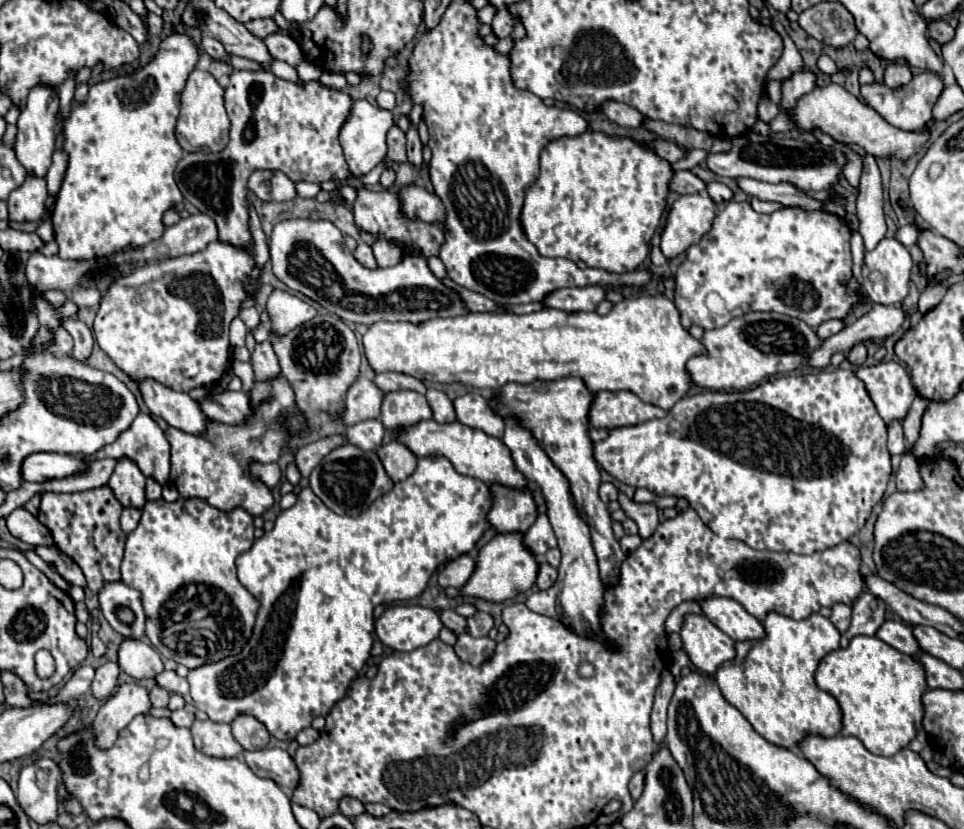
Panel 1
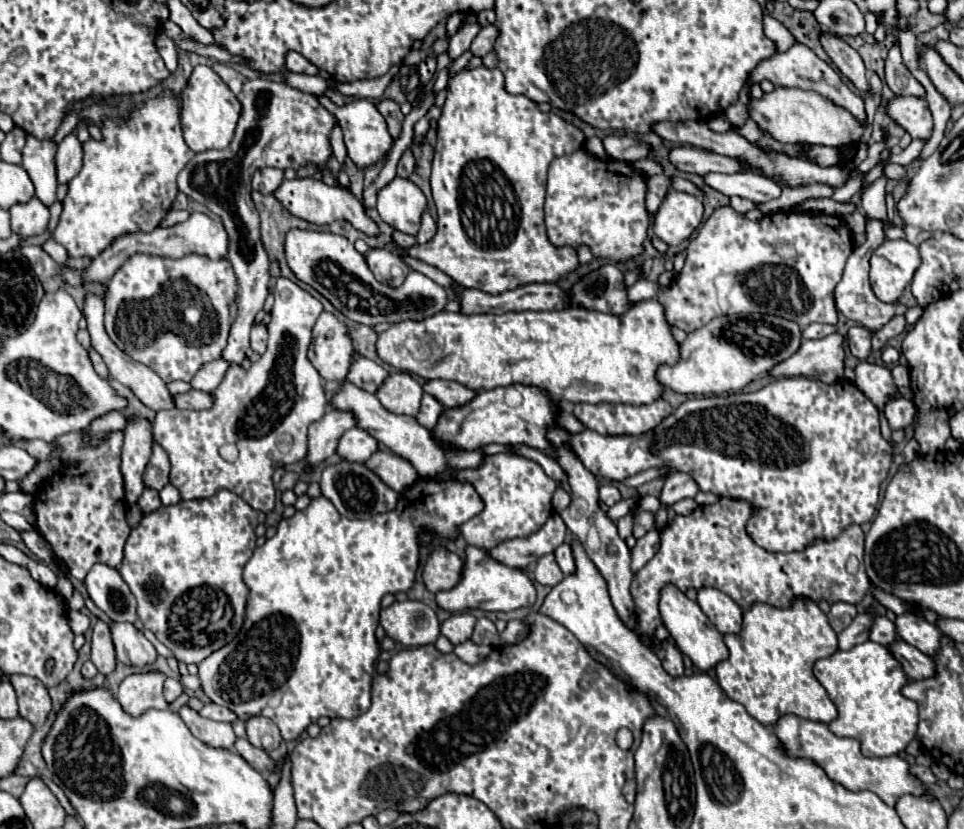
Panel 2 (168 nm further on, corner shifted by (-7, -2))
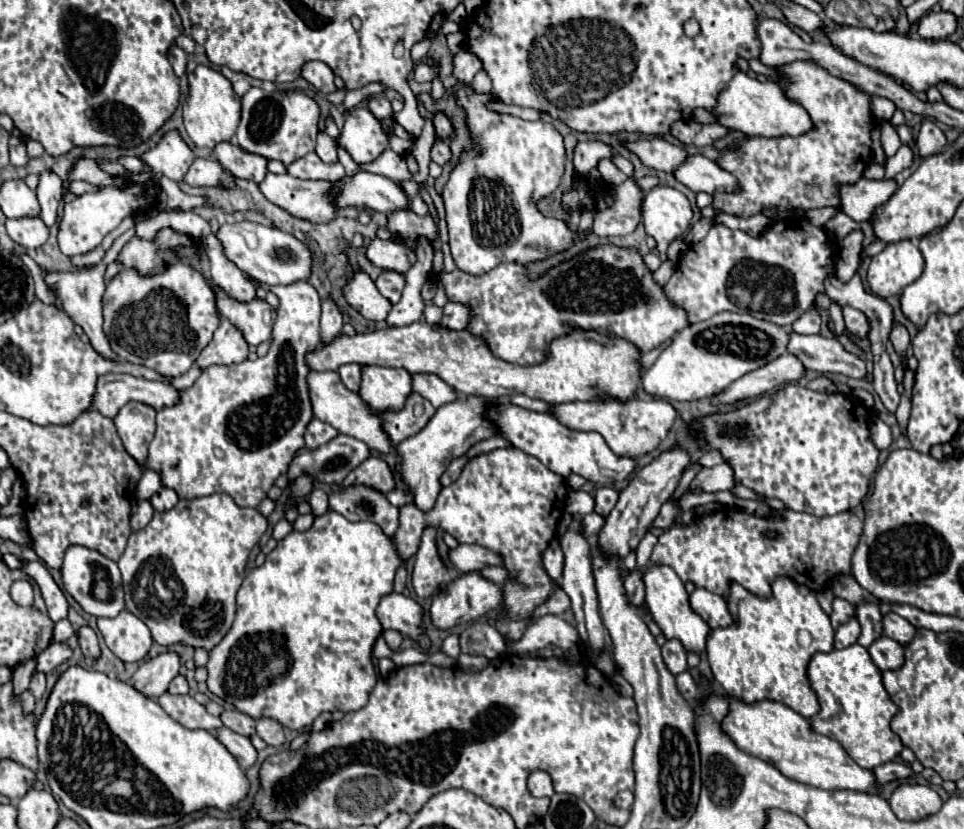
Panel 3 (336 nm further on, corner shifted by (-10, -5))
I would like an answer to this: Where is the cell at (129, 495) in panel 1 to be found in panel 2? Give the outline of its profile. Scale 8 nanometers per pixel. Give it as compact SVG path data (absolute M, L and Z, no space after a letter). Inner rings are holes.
M128 419L122 445L122 475L126 501L136 503L146 489L144 471L152 453L152 425L148 421Z

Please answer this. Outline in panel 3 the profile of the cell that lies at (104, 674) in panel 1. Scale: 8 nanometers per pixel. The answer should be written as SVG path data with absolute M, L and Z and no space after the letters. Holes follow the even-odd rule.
M81 626L77 630L77 638L79 638L79 646L81 646L81 652L85 656L91 656L91 658L99 658L99 642L97 642L97 634L89 628L89 626Z

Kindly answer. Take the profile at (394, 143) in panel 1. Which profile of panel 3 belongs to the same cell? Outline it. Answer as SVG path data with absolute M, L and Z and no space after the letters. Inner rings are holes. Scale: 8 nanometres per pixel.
M381 96L369 98L369 110L371 110L379 120L385 120L385 118L391 118L391 116L393 116L393 110L391 110L389 100L387 100L387 98L381 98Z

